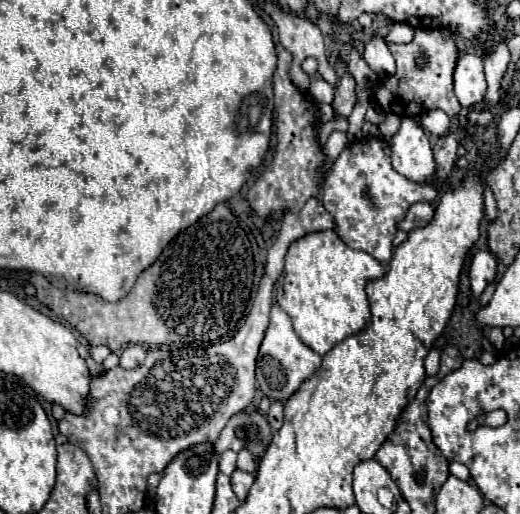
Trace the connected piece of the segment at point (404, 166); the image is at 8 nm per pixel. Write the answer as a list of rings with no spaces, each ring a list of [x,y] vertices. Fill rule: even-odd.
[[[402,118],[400,130],[394,134],[390,148],[392,148],[392,166],[398,174],[418,184],[434,176],[436,172],[434,154],[420,122],[412,118]]]

